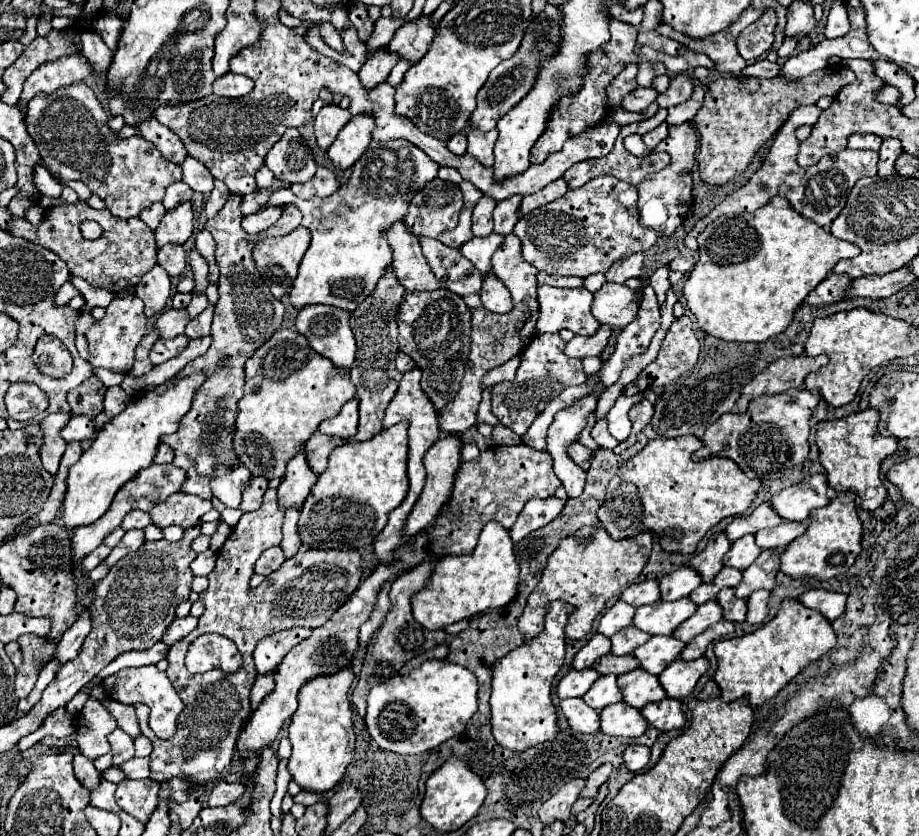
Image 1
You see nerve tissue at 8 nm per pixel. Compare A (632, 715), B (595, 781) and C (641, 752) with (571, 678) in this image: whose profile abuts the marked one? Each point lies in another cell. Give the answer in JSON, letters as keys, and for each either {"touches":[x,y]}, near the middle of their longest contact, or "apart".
{"A":"apart","B":"apart","C":"apart"}

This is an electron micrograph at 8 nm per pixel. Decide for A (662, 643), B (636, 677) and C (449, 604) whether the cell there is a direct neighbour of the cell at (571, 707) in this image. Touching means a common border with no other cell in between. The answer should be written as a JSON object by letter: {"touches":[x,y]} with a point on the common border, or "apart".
{"A":"apart","B":"apart","C":"apart"}

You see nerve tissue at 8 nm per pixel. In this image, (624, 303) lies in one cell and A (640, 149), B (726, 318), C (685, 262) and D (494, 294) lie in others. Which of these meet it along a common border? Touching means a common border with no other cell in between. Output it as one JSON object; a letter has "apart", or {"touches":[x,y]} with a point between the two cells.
{"A":"apart","B":"apart","C":"apart","D":"apart"}

